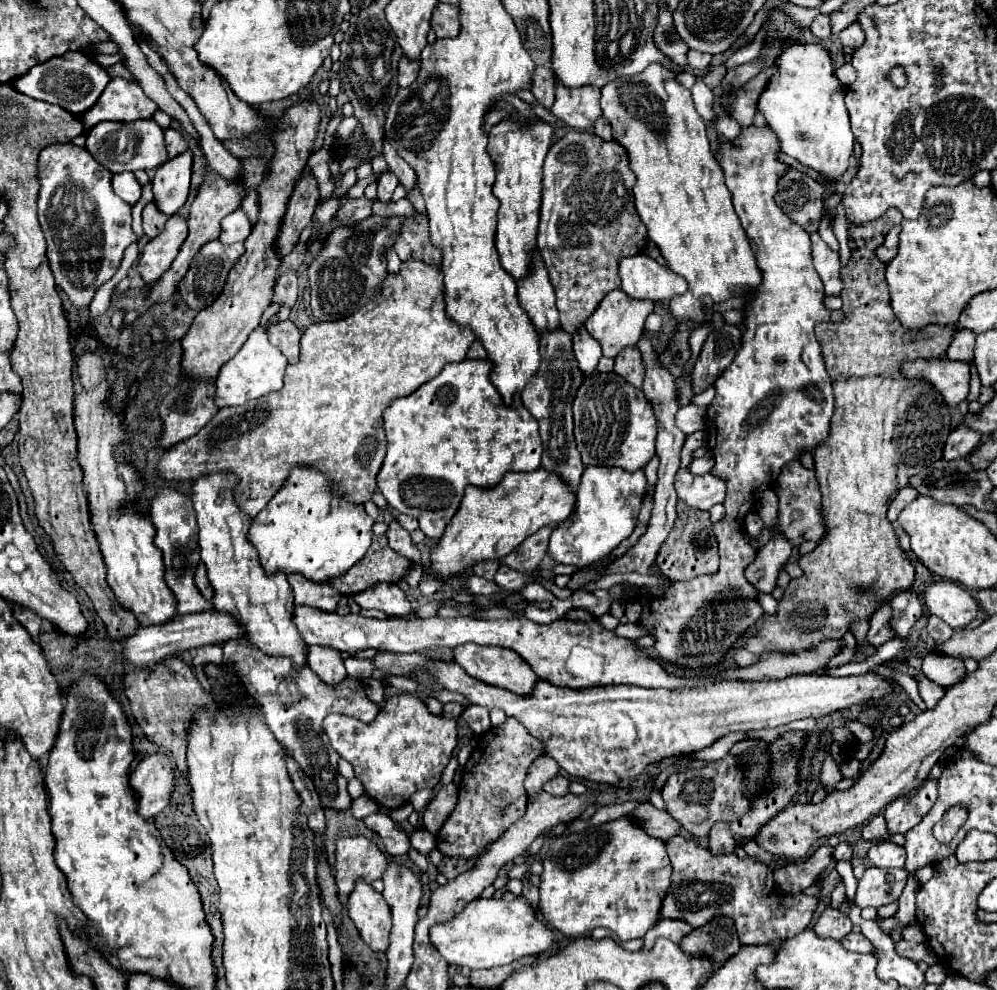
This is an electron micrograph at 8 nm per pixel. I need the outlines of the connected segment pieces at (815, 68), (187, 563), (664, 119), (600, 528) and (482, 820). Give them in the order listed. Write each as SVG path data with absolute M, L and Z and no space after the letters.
M789 43L777 59L779 71L759 99L769 127L781 143L781 151L815 169L827 183L843 177L853 153L853 133L843 103L845 85L835 77L829 53L817 43Z
M161 489L151 501L151 519L157 529L155 545L163 551L163 559L165 559L165 581L177 601L177 613L185 615L187 611L205 611L207 607L213 607L211 601L207 601L199 593L193 581L201 557L199 557L199 541L197 541L197 521L195 521L195 511L191 507L191 499L177 489Z
M653 63L641 73L615 79L601 89L601 109L603 117L613 127L613 139L623 145L629 155L629 167L637 177L633 187L635 209L641 221L647 225L649 239L659 247L669 267L689 285L685 295L671 299L671 313L677 323L683 319L699 319L699 323L703 323L703 295L711 295L715 303L725 301L733 293L757 287L761 281L761 271L755 263L755 255L739 223L739 217L735 215L731 193L725 187L723 169L711 153L705 121L693 105L691 91L685 89L679 81L675 81L675 77L677 73L669 71L659 63Z
M587 467L577 489L577 509L571 525L565 521L553 529L549 537L549 555L557 563L587 567L601 557L607 557L623 539L627 539L637 523L647 479L643 469L627 473L615 467Z
M509 717L501 727L485 731L463 769L459 801L437 835L437 849L447 857L471 859L481 855L483 847L495 843L495 839L499 839L517 819L523 817L527 807L523 779L529 765L539 755L543 755L543 743L517 723L517 719Z

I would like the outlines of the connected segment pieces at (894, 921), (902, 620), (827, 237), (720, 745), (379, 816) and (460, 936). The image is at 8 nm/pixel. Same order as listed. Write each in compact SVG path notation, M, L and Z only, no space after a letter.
M909 873L903 895L899 897L897 915L891 917L891 919L881 919L879 921L879 925L883 925L883 931L891 933L897 925L909 925L909 921L915 919L915 893L917 893L917 887L919 887L919 881L917 881L915 873Z
M915 589L901 591L889 601L893 609L891 627L897 637L907 637L915 625L915 621L923 615L923 603L919 599L919 593Z
M823 213L821 221L819 221L819 235L821 235L821 239L823 239L833 251L839 251L839 241L837 241L835 235L833 235L831 221L833 221L833 217L831 217L829 213Z
M737 732L729 733L725 737L716 741L710 747L707 747L701 751L692 753L691 756L697 760L717 760L723 758L731 749L731 747L739 741L746 740L746 734Z
M373 813L373 815L365 817L363 821L367 823L369 829L373 829L383 839L385 849L391 855L407 855L411 843L409 843L405 829L399 823L395 823L391 817L387 817L383 813Z
M479 897L453 919L433 925L429 931L429 941L449 965L467 969L491 969L513 963L525 955L545 953L553 945L555 935L535 917L525 897L515 897L513 901Z

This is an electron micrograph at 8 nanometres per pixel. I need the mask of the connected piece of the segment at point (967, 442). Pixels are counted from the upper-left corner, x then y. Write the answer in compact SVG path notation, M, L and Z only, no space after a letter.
M961 423L955 431L951 431L951 435L947 437L945 449L943 449L943 459L953 461L959 457L967 457L981 441L981 433L973 431L969 425Z

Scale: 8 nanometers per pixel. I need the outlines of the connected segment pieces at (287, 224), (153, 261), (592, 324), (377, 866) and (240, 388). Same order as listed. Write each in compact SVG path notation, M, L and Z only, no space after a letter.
M305 171L299 183L295 185L295 191L289 199L287 215L281 225L281 235L277 243L279 257L289 255L291 249L297 245L301 231L311 223L317 201L319 201L319 183L311 171Z
M173 215L167 221L165 229L143 247L137 271L145 281L145 285L153 285L171 267L185 239L187 239L187 221L181 215Z
M615 289L601 301L595 315L591 315L591 321L585 321L585 327L599 341L599 345L603 349L603 355L605 357L615 357L621 349L637 345L637 341L641 339L641 333L643 333L643 323L645 323L647 315L653 313L653 309L655 309L655 303L631 299L625 291Z
M363 835L341 837L337 841L335 855L335 883L343 901L355 889L357 879L363 877L367 883L373 883L375 879L381 879L387 867L387 857L383 851Z
M280 303L270 305L263 313L259 327L249 335L245 345L237 351L237 355L233 359L229 359L221 367L221 371L217 375L217 395L215 395L215 403L219 407L243 405L245 401L259 399L259 397L273 393L273 391L279 391L283 387L283 373L287 367L287 359L275 345L271 345L267 341L267 331L264 327L265 322L281 308Z

